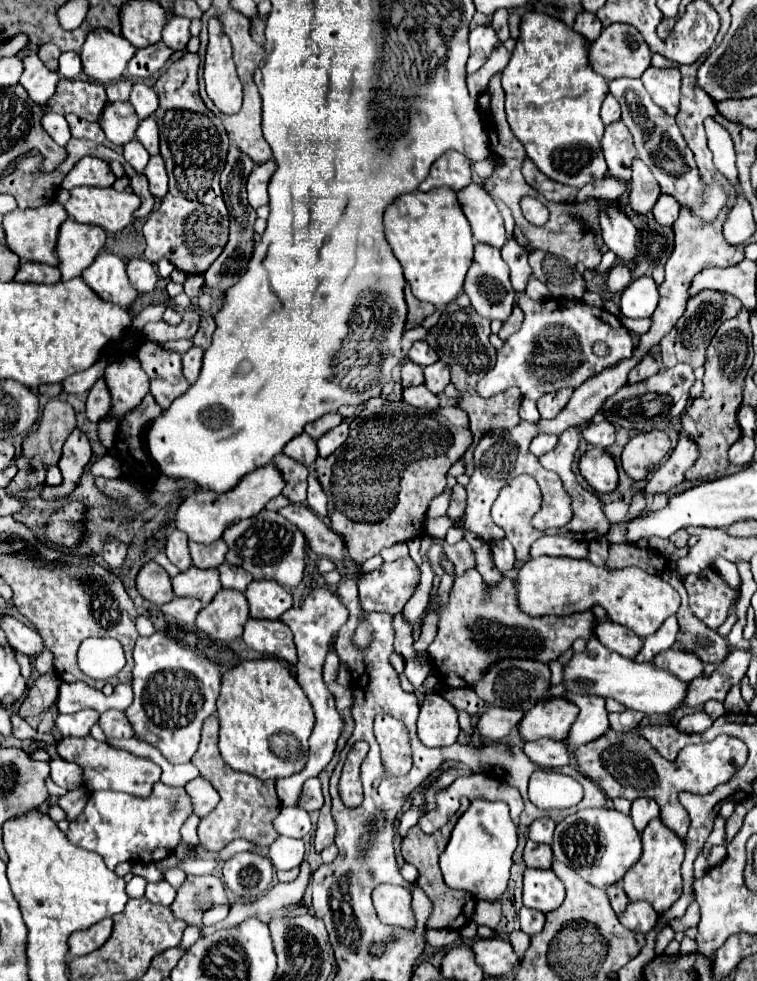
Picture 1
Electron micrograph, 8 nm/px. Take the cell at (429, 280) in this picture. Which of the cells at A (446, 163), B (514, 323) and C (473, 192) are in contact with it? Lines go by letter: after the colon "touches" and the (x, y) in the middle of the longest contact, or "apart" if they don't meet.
A: touches (438, 187)
B: apart
C: touches (466, 217)

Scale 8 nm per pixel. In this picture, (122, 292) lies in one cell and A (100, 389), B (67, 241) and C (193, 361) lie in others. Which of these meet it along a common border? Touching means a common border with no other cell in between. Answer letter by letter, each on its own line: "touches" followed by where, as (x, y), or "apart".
A: apart
B: touches (92, 262)
C: apart

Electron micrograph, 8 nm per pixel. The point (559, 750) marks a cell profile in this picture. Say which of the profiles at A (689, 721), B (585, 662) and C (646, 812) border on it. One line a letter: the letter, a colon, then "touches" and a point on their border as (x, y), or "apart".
A: apart
B: apart
C: apart

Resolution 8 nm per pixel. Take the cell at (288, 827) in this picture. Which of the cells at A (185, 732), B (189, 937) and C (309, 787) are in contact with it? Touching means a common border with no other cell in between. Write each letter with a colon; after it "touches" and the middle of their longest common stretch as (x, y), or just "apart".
A: apart
B: apart
C: touches (304, 810)

